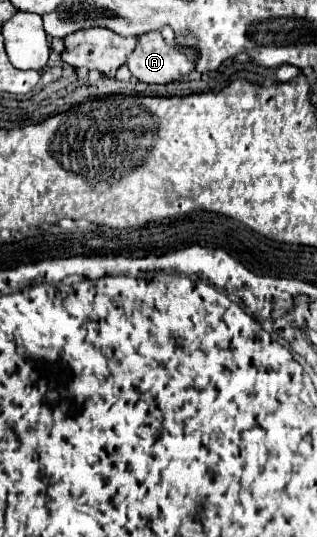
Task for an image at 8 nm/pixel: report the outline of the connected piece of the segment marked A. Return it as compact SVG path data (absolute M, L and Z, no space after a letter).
M152 31L152 33L138 37L138 45L136 45L134 53L128 57L126 65L128 65L130 73L142 83L172 83L172 81L188 75L196 67L196 63L183 53L182 48L198 50L197 43L190 33L184 36L175 36L174 44L170 45L162 39L160 31Z

